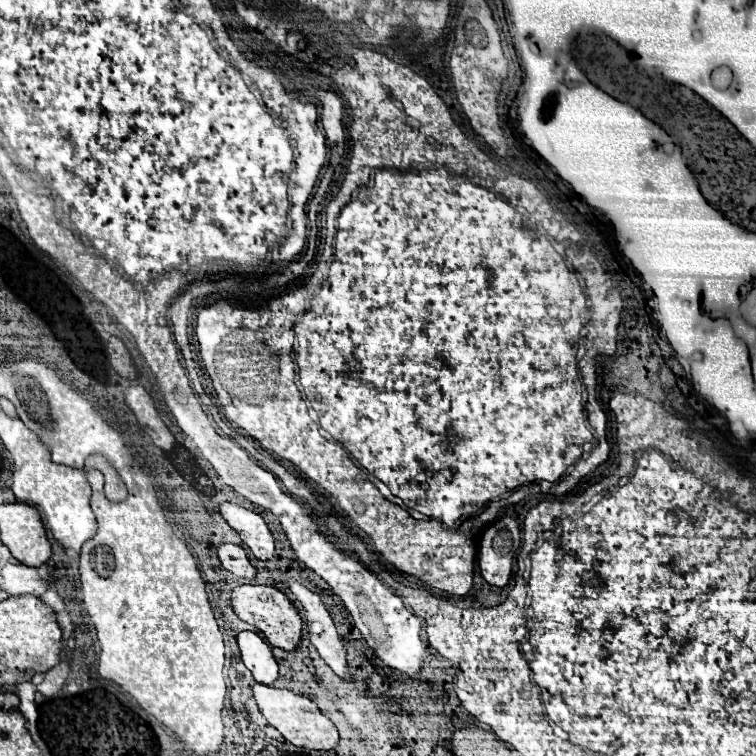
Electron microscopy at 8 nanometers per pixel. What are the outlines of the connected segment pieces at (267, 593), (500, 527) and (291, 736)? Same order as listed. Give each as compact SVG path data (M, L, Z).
M238 586L232 592L232 606L234 612L248 624L252 624L256 630L260 630L266 640L282 650L296 650L300 646L302 638L302 618L296 610L296 606L278 590L272 586Z
M502 516L492 522L480 540L480 572L482 578L498 588L504 588L512 576L512 562L520 548L520 528L514 518Z
M256 684L254 686L254 698L258 702L260 712L264 718L294 746L298 748L308 748L308 750L332 750L338 744L338 730L326 718L320 708L306 696L298 696L290 690L278 690L274 686L264 686Z

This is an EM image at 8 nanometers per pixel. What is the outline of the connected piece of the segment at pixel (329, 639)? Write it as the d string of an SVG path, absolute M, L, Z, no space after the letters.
M288 582L292 594L298 598L298 602L304 608L304 626L310 632L310 642L316 646L318 654L324 658L324 662L344 680L352 680L352 672L348 670L346 662L346 648L342 642L342 636L336 632L336 626L324 608L318 594L310 592L298 582Z

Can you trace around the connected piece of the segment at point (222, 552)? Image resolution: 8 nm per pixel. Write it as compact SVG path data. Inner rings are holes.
M222 544L218 546L218 558L222 562L222 566L240 576L240 578L246 578L246 580L254 580L258 576L258 570L252 566L252 562L248 560L246 552L242 546L236 546L236 544Z

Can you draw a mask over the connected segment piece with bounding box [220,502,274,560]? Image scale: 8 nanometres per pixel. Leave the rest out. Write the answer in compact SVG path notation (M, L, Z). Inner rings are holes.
M230 502L220 506L220 514L240 534L256 558L270 560L274 556L274 538L260 514Z

